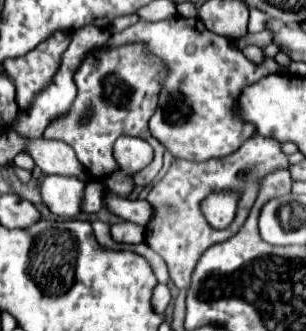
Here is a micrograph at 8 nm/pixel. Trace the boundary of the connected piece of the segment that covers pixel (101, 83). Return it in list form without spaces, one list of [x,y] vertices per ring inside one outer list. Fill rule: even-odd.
[[[131,42],[117,48],[95,48],[93,52],[87,54],[83,64],[75,72],[75,84],[77,84],[75,104],[69,108],[65,116],[59,116],[57,120],[51,122],[49,130],[43,133],[44,138],[63,140],[69,146],[73,146],[77,152],[77,160],[89,172],[91,168],[95,168],[97,176],[105,176],[117,170],[117,162],[113,160],[111,152],[113,152],[113,142],[119,136],[131,134],[143,138],[153,146],[155,156],[145,170],[135,174],[135,184],[147,186],[161,170],[163,152],[165,152],[165,148],[151,136],[147,128],[147,122],[157,108],[157,100],[165,76],[167,76],[165,64],[157,56],[153,56],[147,50],[147,46],[141,42]],[[87,110],[93,110],[93,118],[83,126],[79,120]]]

